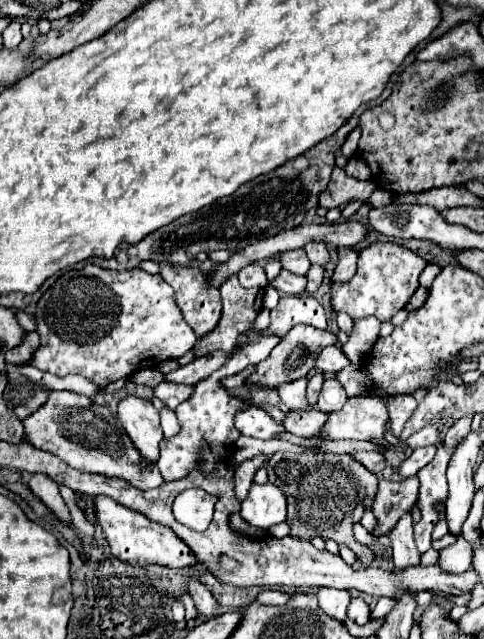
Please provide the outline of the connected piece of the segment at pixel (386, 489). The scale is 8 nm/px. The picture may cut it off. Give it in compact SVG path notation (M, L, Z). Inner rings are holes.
M418 477L402 479L398 483L380 481L378 493L372 503L372 513L378 519L378 525L372 531L374 537L388 535L400 521L400 517L414 509L418 499L418 489L420 489Z

